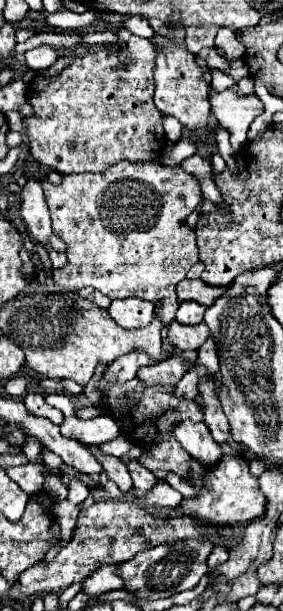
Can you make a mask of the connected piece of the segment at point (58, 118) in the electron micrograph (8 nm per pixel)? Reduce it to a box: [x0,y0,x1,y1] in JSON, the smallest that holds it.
[26,29,166,173]

